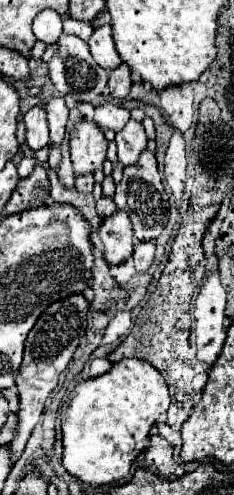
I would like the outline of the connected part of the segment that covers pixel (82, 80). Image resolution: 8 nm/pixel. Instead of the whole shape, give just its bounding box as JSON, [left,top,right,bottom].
[48,34,108,102]

